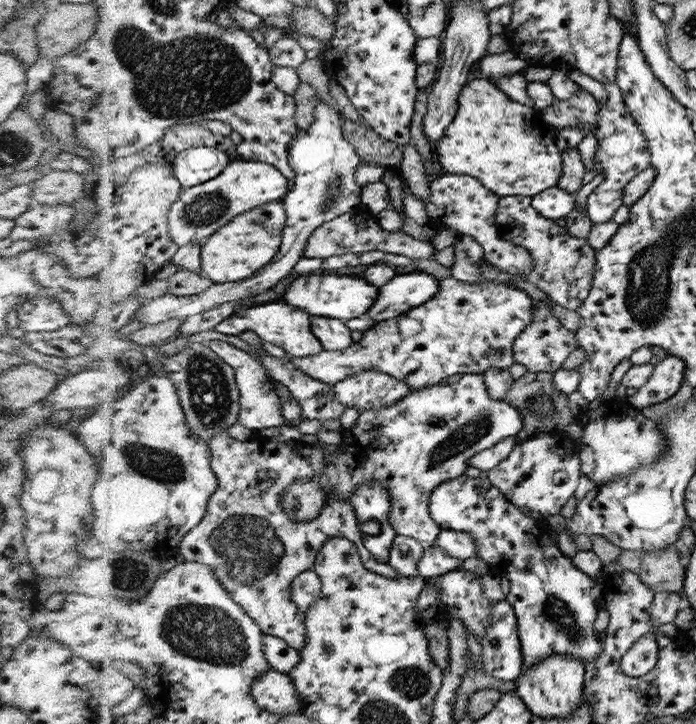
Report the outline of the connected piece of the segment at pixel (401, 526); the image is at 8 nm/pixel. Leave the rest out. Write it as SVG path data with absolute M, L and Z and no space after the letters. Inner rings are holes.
M481 374L463 375L457 382L452 384L438 383L437 385L430 385L421 389L412 389L412 392L406 394L406 397L388 406L384 406L380 409L361 411L358 415L358 419L356 419L356 425L354 425L354 427L350 430L345 430L343 434L344 438L340 441L340 444L338 444L339 448L335 452L337 458L335 458L334 462L328 458L327 468L321 472L321 476L314 476L309 480L298 480L285 491L285 494L283 494L284 511L286 512L286 515L295 522L313 522L316 518L318 518L318 516L320 516L320 514L322 514L322 512L326 509L326 506L328 506L328 502L333 497L337 497L342 501L350 501L354 492L358 490L361 485L370 483L372 480L374 483L379 483L384 491L387 490L387 496L390 501L390 511L387 522L388 525L394 530L394 534L414 538L414 540L420 541L426 546L432 545L434 544L434 541L436 541L438 534L441 534L442 530L440 526L437 526L437 524L433 522L433 518L430 516L428 510L430 496L434 494L434 490L445 481L462 477L469 467L470 460L472 460L476 454L493 448L496 444L498 444L498 442L504 440L505 438L516 437L516 434L522 430L522 426L524 426L524 419L522 419L520 411L518 411L516 407L510 405L507 400L494 399L490 397L488 386L486 386L483 375Z

